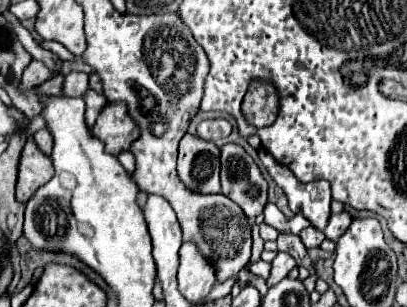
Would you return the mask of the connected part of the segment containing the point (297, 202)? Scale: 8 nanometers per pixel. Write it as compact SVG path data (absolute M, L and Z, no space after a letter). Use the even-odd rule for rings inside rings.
M265 149L259 151L259 157L265 169L269 171L269 175L273 177L273 181L285 191L289 209L293 213L303 215L305 219L311 221L313 227L323 231L329 221L329 205L331 205L329 183L321 183L321 181L299 183L295 175L287 167L277 163L273 155L267 153Z

